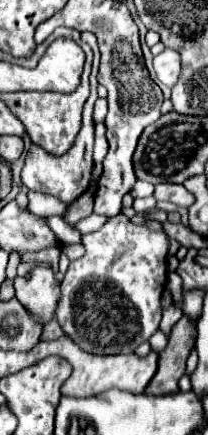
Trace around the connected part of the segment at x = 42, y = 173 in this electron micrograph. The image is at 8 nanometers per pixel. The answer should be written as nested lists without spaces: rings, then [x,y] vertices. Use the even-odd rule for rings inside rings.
[[[83,32],[81,34],[81,40],[87,42],[95,54],[93,58],[93,72],[91,72],[91,94],[85,102],[85,108],[83,108],[83,120],[81,120],[81,130],[73,142],[73,146],[63,154],[63,156],[49,156],[41,146],[31,146],[27,150],[27,156],[25,156],[25,166],[23,166],[23,172],[21,172],[21,178],[23,178],[23,184],[29,188],[29,190],[37,190],[41,194],[49,194],[49,196],[57,196],[59,200],[63,202],[73,202],[77,200],[87,188],[89,188],[89,182],[91,182],[91,170],[93,170],[93,158],[91,158],[91,152],[93,152],[93,104],[97,100],[97,66],[99,66],[99,52],[97,52],[97,40],[91,32]]]

